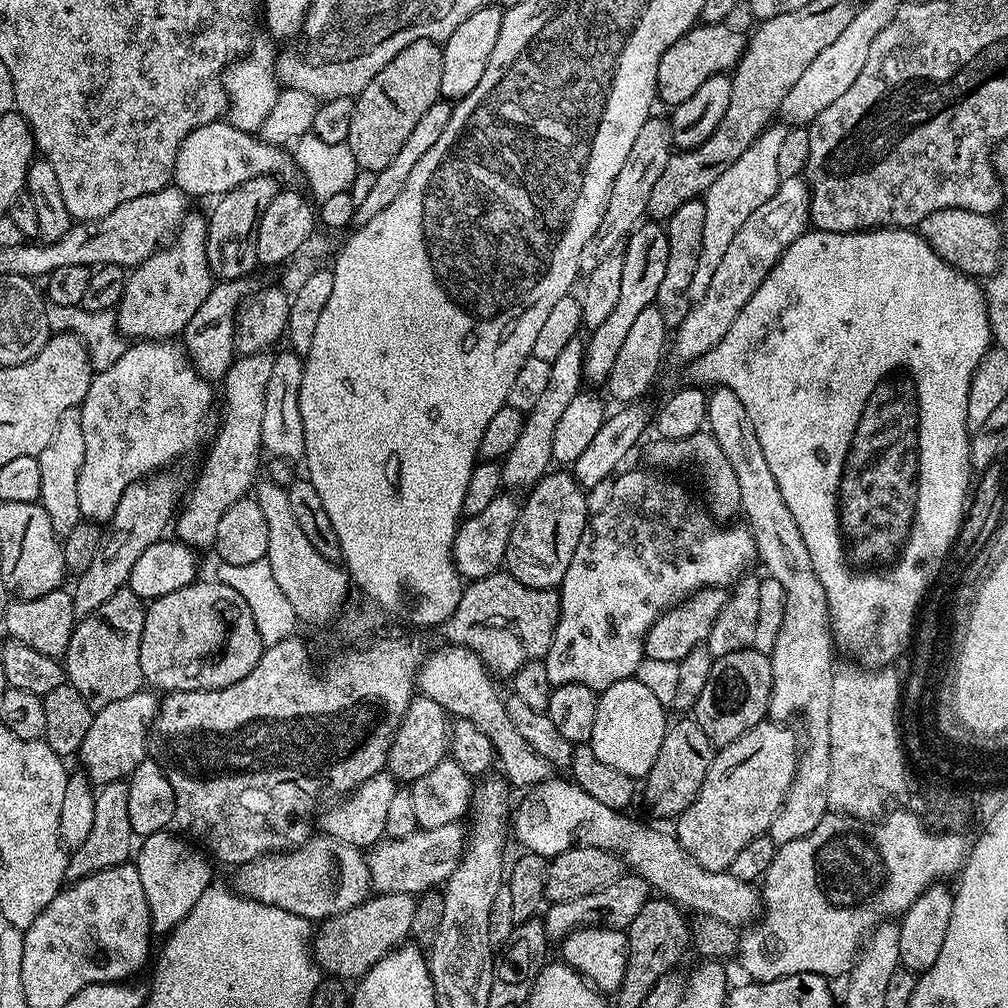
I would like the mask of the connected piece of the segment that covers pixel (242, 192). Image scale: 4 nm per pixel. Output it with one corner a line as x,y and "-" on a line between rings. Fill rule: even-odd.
269,174
250,178
234,186
215,202
216,209
210,212
208,226
209,251
215,269
221,272
224,280
239,280
247,277
247,272
258,268
256,259
256,243
258,242
258,222
262,222
262,214
266,214
266,206
274,202
274,198
282,191
282,184

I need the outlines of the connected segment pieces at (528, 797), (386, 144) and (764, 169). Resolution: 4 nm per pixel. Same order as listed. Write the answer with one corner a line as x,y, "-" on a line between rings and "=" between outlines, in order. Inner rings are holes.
562,778
558,784
550,784
546,779
540,782
544,788
533,784
514,808
514,840
521,844
521,849
545,858
577,846
606,850
625,869
646,879
652,890
677,906
694,908
695,913
722,918
722,922
733,926
747,925
757,915
758,892
749,881
738,879
731,871
710,872
698,866
675,835
667,836
640,820
631,820
631,815
602,806
582,788
579,792
548,792
548,788
568,788
571,779
=
431,38
410,42
410,46
398,53
394,62
378,70
370,86
355,97
354,118
346,143
354,154
357,169
378,173
390,166
422,114
441,99
443,53
443,47
=
761,135
758,141
759,147
772,150
768,152
768,156
761,160
743,159
732,164
730,170
726,170
726,174
722,174
722,178
718,178
718,182
714,182
714,186
710,186
702,197
706,206
706,226
702,230
702,254
698,262
701,277
711,277
712,272
718,270
720,259
726,254
726,246
734,242
734,234
742,230
746,218
750,218
750,214
754,214
758,206
770,202
770,198
780,189
778,154
775,151
780,145
780,136
768,135

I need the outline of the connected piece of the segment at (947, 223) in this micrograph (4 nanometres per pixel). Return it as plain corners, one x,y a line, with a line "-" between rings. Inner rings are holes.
943,208
926,214
918,226
922,239
929,244
951,268
957,268
969,278
986,278
995,271
1002,247
1000,230
992,216
983,216
961,208
-
981,276
981,277
980,277

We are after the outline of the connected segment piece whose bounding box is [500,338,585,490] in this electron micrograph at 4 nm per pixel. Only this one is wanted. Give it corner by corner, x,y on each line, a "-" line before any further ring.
574,339
570,342
570,346
562,350
562,354
558,354
558,358
550,362
552,366
550,383
547,384
542,398
538,398
534,410
530,410
524,416
522,432
518,434
518,440
514,442
514,448
510,450
510,454
506,454
502,461
500,473
504,479
505,489
530,490
543,476
547,476
553,467
554,429
558,427
558,421
566,411
566,406
570,406
570,402
574,402
574,398
582,392
580,384
582,385
584,377
584,346
583,339

